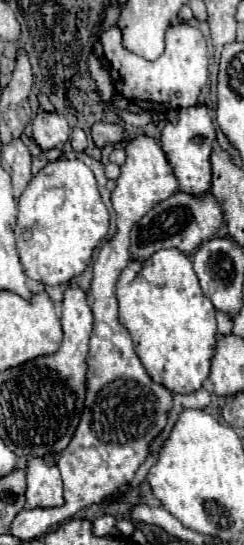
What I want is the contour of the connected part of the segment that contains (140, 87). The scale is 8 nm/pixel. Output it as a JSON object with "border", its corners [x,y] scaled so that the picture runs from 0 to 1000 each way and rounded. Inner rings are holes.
{"border":[[[799,33],[693,48],[676,62],[684,70],[676,95],[643,110],[611,114],[504,88],[496,51],[480,44],[439,51],[414,62],[406,77],[447,114],[447,132],[455,132],[471,165],[520,183],[561,187],[570,198],[619,202],[619,206],[627,198],[684,202],[684,198],[742,198],[742,194],[783,194],[783,191],[840,191],[865,206],[865,198],[877,193],[889,194],[889,141],[906,99],[881,110],[881,88],[848,88],[836,70],[840,55],[865,68],[848,37],[816,40]]]}

